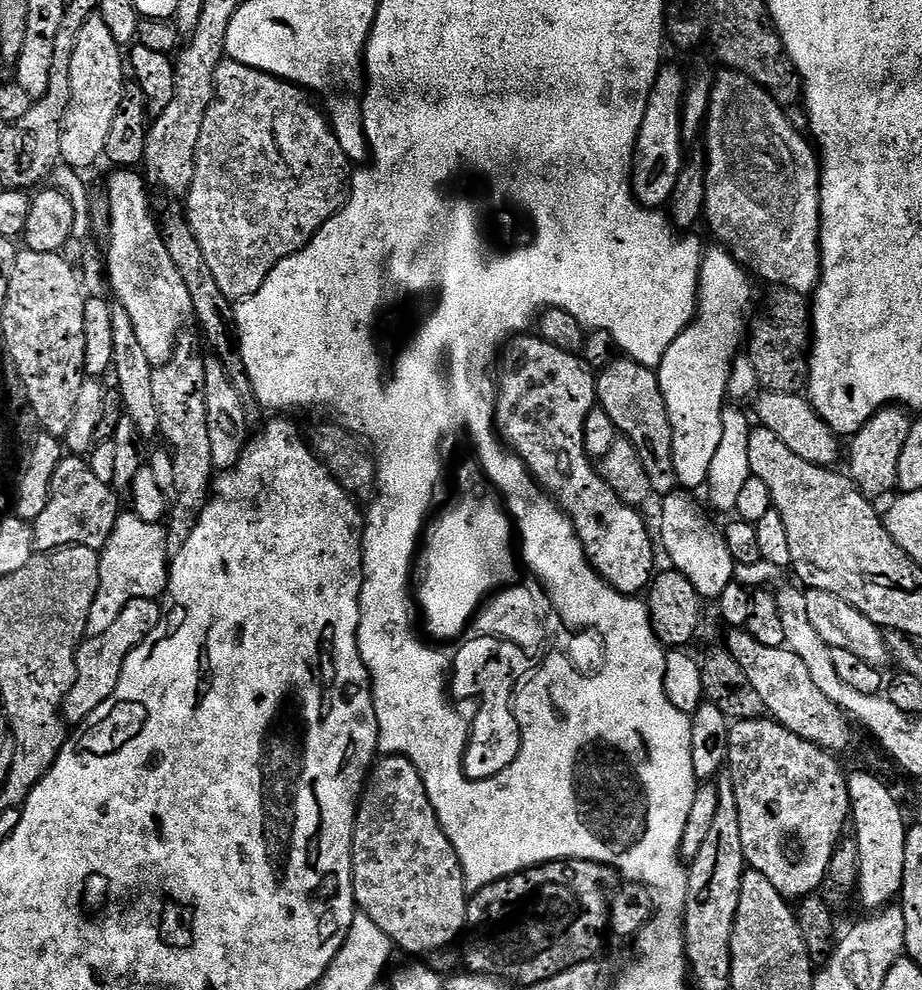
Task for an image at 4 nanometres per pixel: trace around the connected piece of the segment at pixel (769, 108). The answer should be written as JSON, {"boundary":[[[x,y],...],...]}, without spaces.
{"boundary":[[[720,70],[716,78],[711,81],[712,93],[709,98],[709,110],[706,123],[707,149],[707,184],[705,186],[705,204],[703,215],[706,223],[712,227],[712,232],[717,236],[719,243],[727,248],[741,266],[753,277],[761,276],[772,284],[777,284],[777,289],[787,290],[792,294],[815,293],[817,284],[820,283],[820,170],[821,163],[815,147],[787,120],[785,109],[777,104],[776,99],[768,93],[758,82],[754,82],[746,74],[731,70]]]}

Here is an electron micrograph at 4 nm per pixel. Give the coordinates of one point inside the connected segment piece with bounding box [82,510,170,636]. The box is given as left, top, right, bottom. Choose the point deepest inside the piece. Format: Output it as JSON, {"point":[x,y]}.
{"point":[134,562]}

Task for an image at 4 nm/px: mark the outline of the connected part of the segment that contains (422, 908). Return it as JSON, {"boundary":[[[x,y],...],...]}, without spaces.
{"boundary":[[[385,755],[383,758],[375,761],[374,767],[369,771],[366,777],[364,791],[360,793],[359,801],[356,805],[356,825],[352,831],[352,889],[356,899],[357,909],[363,915],[368,916],[388,935],[389,941],[396,944],[404,952],[416,956],[412,958],[428,958],[424,956],[436,956],[451,940],[461,939],[462,933],[466,928],[466,917],[468,915],[468,902],[470,893],[464,886],[464,875],[462,866],[458,862],[458,854],[450,842],[450,838],[444,832],[444,825],[438,822],[434,806],[431,805],[430,798],[427,797],[426,786],[415,769],[413,762],[410,762],[404,756]]]}

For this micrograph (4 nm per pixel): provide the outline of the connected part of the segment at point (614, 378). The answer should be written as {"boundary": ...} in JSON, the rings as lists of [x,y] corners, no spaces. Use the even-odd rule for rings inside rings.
{"boundary":[[[616,358],[599,369],[596,376],[596,399],[599,407],[613,420],[617,433],[636,447],[642,458],[642,467],[646,469],[646,478],[650,478],[650,486],[657,497],[663,498],[678,488],[674,474],[674,458],[672,457],[672,427],[666,410],[664,395],[660,389],[659,375],[653,369],[639,364],[631,358]]]}

